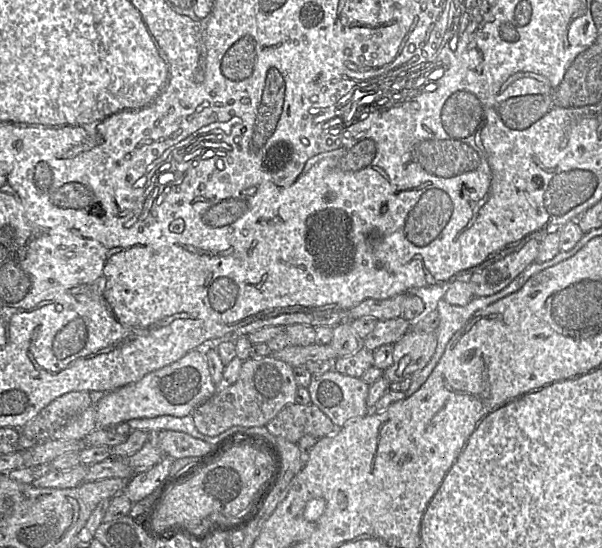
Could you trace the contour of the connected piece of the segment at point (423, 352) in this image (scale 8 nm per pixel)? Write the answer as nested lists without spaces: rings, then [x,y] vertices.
[[[412,328],[394,344],[392,364],[384,370],[391,383],[414,374],[425,367],[437,348],[435,332],[416,331]]]

